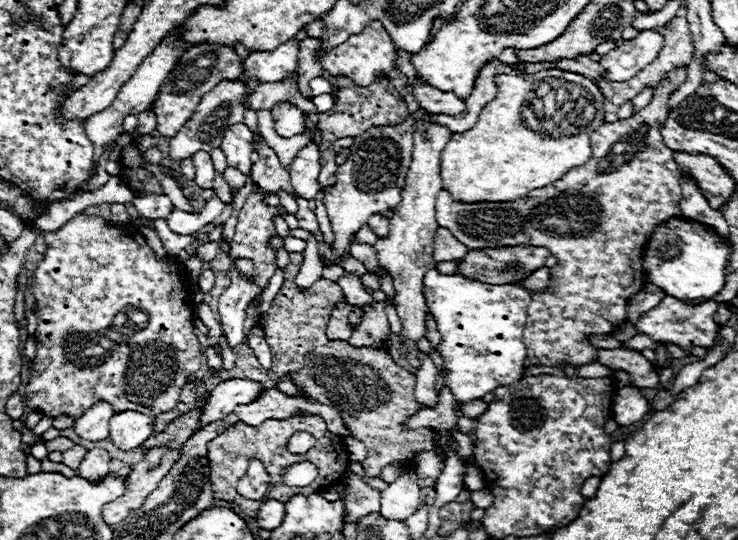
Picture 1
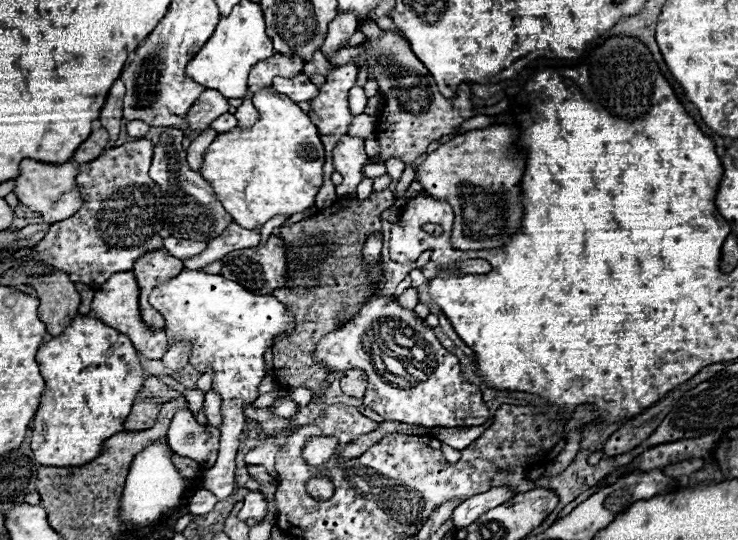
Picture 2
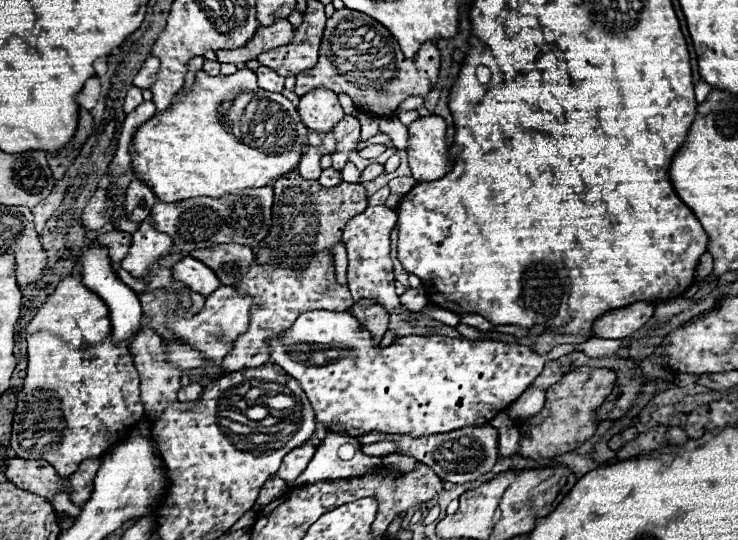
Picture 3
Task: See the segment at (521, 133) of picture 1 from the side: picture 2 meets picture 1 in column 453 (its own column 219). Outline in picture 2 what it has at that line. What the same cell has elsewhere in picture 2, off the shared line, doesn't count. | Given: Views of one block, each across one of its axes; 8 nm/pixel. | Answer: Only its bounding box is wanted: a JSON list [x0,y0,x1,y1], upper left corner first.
[200,88,324,230]

